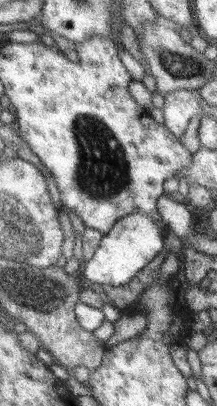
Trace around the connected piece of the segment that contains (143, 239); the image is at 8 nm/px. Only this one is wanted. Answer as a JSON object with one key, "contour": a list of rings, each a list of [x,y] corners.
{"contour":[[[131,214],[118,220],[97,247],[93,258],[85,261],[83,276],[86,282],[110,287],[122,287],[132,282],[158,254],[165,253],[164,238],[167,233],[167,227],[161,229],[144,214]]]}

